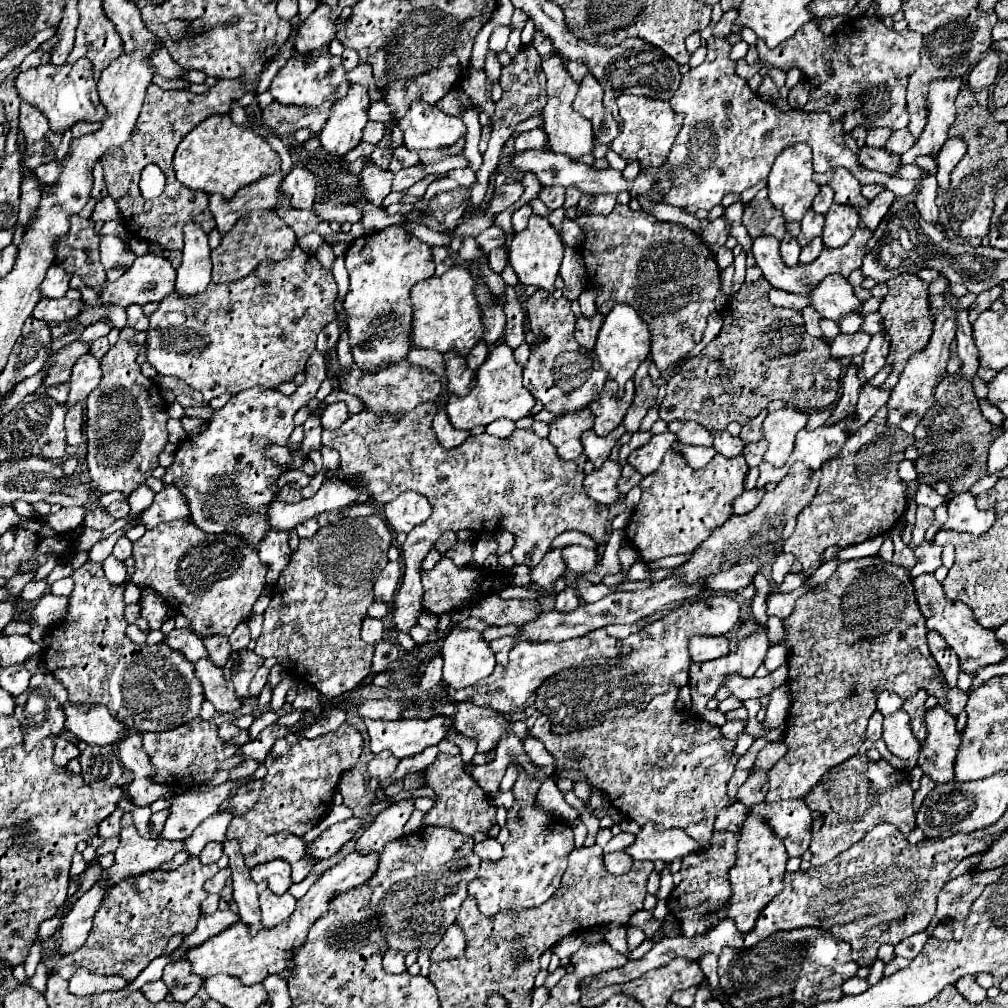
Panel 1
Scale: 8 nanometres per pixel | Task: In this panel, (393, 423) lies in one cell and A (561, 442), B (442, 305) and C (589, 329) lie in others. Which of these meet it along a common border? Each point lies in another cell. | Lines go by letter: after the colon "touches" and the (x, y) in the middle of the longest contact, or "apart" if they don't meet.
A: touches (559, 455)
B: apart
C: apart

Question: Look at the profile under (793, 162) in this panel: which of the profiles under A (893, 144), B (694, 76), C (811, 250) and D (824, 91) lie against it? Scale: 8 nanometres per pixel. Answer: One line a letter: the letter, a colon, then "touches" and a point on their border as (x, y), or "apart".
A: apart
B: touches (790, 146)
C: apart
D: apart

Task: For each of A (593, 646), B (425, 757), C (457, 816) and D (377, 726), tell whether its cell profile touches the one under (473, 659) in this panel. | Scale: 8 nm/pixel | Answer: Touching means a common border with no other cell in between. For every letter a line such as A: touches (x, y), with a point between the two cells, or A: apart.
A: touches (473, 683)
B: apart
C: apart
D: apart

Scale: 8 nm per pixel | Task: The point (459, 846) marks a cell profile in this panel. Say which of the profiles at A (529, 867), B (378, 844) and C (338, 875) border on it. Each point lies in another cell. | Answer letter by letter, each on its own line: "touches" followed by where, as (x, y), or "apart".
A: touches (474, 878)
B: touches (391, 841)
C: touches (376, 869)

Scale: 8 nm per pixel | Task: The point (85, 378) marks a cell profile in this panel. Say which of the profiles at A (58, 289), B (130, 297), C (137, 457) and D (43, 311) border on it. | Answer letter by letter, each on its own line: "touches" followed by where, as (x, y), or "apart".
A: apart
B: apart
C: touches (98, 384)
D: apart

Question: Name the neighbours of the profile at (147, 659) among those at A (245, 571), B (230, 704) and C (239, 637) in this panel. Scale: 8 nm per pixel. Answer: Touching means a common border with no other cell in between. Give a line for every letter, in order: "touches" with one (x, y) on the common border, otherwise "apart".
A: touches (178, 651)
B: touches (200, 681)
C: apart

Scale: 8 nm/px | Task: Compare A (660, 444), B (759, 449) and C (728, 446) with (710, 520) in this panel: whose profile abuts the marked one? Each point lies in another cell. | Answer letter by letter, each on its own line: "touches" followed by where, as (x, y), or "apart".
A: touches (659, 465)
B: touches (745, 461)
C: touches (727, 456)

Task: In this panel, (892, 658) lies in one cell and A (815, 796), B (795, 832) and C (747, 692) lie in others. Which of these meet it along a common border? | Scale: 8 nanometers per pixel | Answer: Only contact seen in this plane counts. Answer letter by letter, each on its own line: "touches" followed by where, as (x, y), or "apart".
A: touches (831, 770)
B: touches (782, 800)
C: touches (787, 673)

